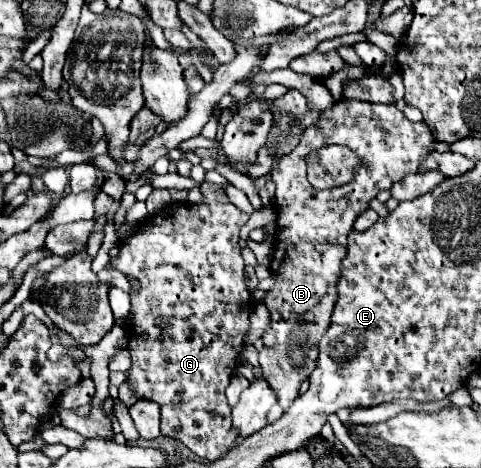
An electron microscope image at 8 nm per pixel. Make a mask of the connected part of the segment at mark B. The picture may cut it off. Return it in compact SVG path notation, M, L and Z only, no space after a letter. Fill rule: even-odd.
M341 100L341 102L337 102L333 108L325 110L325 112L319 116L319 122L303 132L301 144L299 144L291 154L285 154L285 156L277 162L277 166L273 168L271 180L277 184L277 194L275 194L275 204L273 204L273 208L275 208L275 212L277 212L277 234L275 234L275 250L273 250L273 258L271 258L269 268L271 268L271 274L273 274L273 278L275 278L275 286L267 292L267 296L265 296L265 300L263 300L263 304L265 304L267 310L269 310L271 324L267 326L267 330L265 330L263 336L261 336L261 340L263 340L263 350L259 352L259 364L261 364L261 370L263 370L263 374L267 376L267 380L271 380L271 386L275 388L277 396L299 396L301 380L307 380L307 378L311 376L311 372L315 370L317 354L319 354L319 340L323 338L323 334L327 332L327 328L329 328L329 324L331 324L331 314L333 314L333 308L335 308L335 302L337 302L337 280L339 280L339 272L341 272L341 260L347 256L347 236L349 236L349 232L353 230L355 218L369 210L371 200L375 200L381 190L391 190L391 186L393 186L395 182L399 182L403 176L407 176L407 174L411 174L411 172L417 172L419 160L421 160L423 156L427 156L427 154L433 152L433 142L435 142L435 138L431 136L431 130L427 128L427 124L425 124L425 122L411 122L411 120L407 120L405 114L403 114L395 104L373 104L373 102L363 102L363 100ZM331 144L341 144L341 146L351 148L351 150L359 156L359 172L357 172L357 174L353 176L353 180L347 182L345 186L337 186L337 188L329 188L329 190L317 190L317 188L313 188L313 186L309 184L309 180L307 180L305 156L307 156L309 152L317 150L317 148L323 148L323 146L329 146Z

